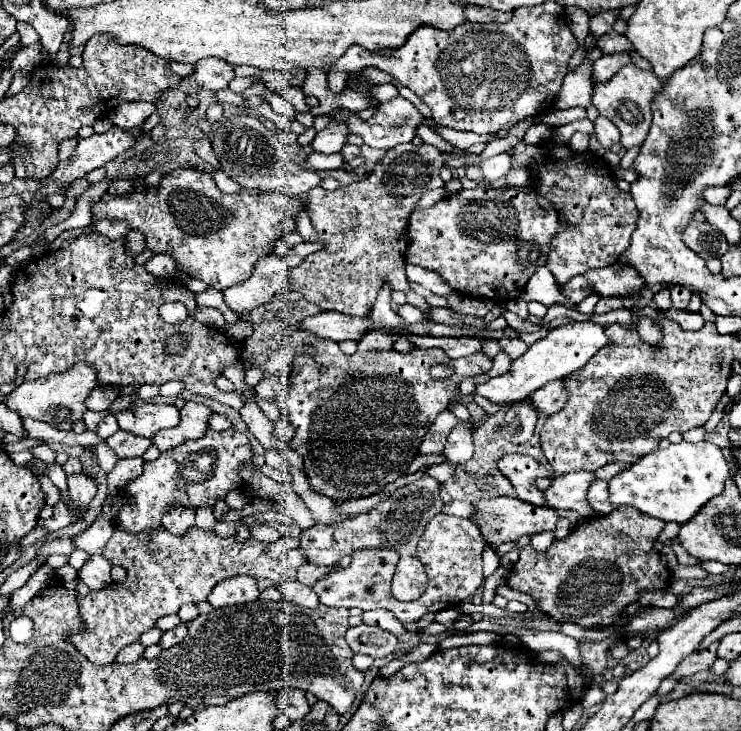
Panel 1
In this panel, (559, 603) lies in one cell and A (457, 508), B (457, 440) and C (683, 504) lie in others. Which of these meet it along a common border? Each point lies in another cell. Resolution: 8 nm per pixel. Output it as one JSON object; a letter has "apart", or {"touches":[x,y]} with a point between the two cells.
{"A":"apart","B":"apart","C":{"touches":[642,512]}}

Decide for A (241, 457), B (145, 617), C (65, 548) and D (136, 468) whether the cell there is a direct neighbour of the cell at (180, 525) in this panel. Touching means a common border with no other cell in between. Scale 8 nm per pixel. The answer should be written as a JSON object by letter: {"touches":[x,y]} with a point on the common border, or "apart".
{"A":{"touches":[176,506]},"B":{"touches":[177,535]},"C":"apart","D":"apart"}

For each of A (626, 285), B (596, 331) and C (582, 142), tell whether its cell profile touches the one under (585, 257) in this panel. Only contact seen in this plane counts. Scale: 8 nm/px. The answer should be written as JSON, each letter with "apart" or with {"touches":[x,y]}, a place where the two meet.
{"A":{"touches":[598,268]},"B":"apart","C":{"touches":[576,149]}}

